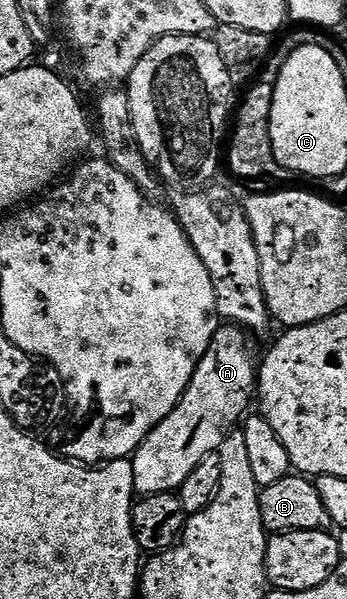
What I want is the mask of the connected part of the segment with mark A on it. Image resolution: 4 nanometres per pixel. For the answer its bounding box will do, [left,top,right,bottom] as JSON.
[130,323,258,494]

